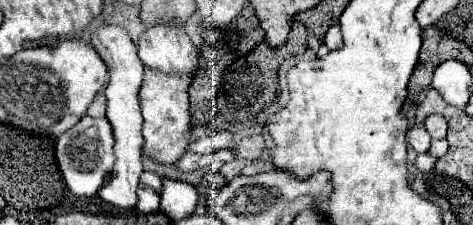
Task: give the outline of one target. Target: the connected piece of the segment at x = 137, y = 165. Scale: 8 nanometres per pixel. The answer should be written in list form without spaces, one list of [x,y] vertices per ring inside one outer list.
[[[102,26],[92,34],[92,44],[100,58],[108,66],[110,84],[106,86],[106,98],[108,98],[108,110],[106,116],[110,124],[114,126],[114,138],[116,138],[116,164],[112,170],[112,176],[106,186],[98,192],[100,198],[108,204],[120,206],[120,208],[134,208],[136,202],[136,188],[140,184],[142,174],[142,114],[140,114],[140,86],[144,78],[144,64],[140,62],[136,54],[136,46],[130,40],[128,32],[120,26]]]

